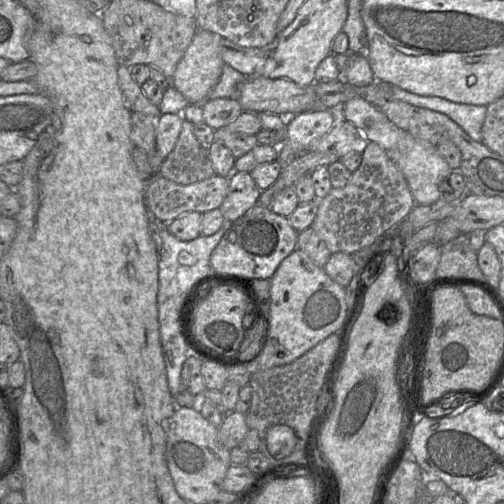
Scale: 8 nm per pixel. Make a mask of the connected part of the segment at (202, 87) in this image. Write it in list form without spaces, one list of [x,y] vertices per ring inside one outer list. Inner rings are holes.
[[[198,29],[176,66],[171,84],[189,104],[208,100],[209,93],[218,83],[222,67],[221,37],[219,34]]]

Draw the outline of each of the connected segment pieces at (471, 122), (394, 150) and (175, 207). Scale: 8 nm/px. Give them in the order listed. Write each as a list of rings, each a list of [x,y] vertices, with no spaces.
[[[391,86],[393,98],[419,108],[426,108],[448,116],[474,141],[482,142],[482,126],[487,106],[451,102],[436,96],[420,96],[397,86]]]
[[[352,98],[345,102],[337,111],[339,117],[350,122],[360,130],[368,142],[375,142],[385,151],[388,158],[402,172],[416,205],[430,205],[441,198],[441,184],[446,181],[453,170],[446,160],[438,153],[436,146],[420,141],[410,133],[400,129],[393,124],[382,111],[363,98]]]
[[[154,174],[145,179],[144,200],[146,206],[156,219],[164,223],[173,221],[184,212],[205,213],[219,208],[227,196],[229,187],[229,177],[219,175],[189,185],[178,184],[159,174]]]

